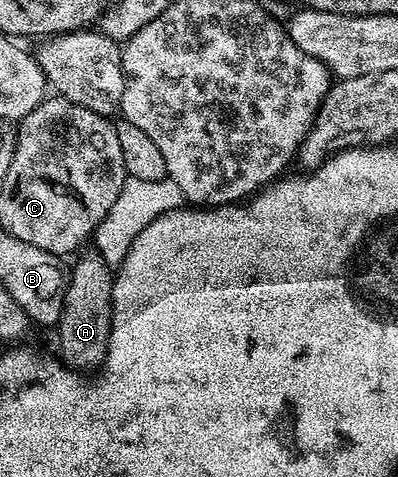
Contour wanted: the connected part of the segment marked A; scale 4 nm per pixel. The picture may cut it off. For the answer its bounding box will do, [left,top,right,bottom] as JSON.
[56,256,114,374]

